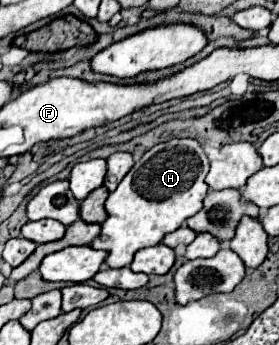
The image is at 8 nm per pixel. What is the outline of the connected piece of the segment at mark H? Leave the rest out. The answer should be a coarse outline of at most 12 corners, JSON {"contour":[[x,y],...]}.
{"contour":[[192,138],[150,148],[110,192],[90,244],[130,266],[194,216],[208,164]]}

